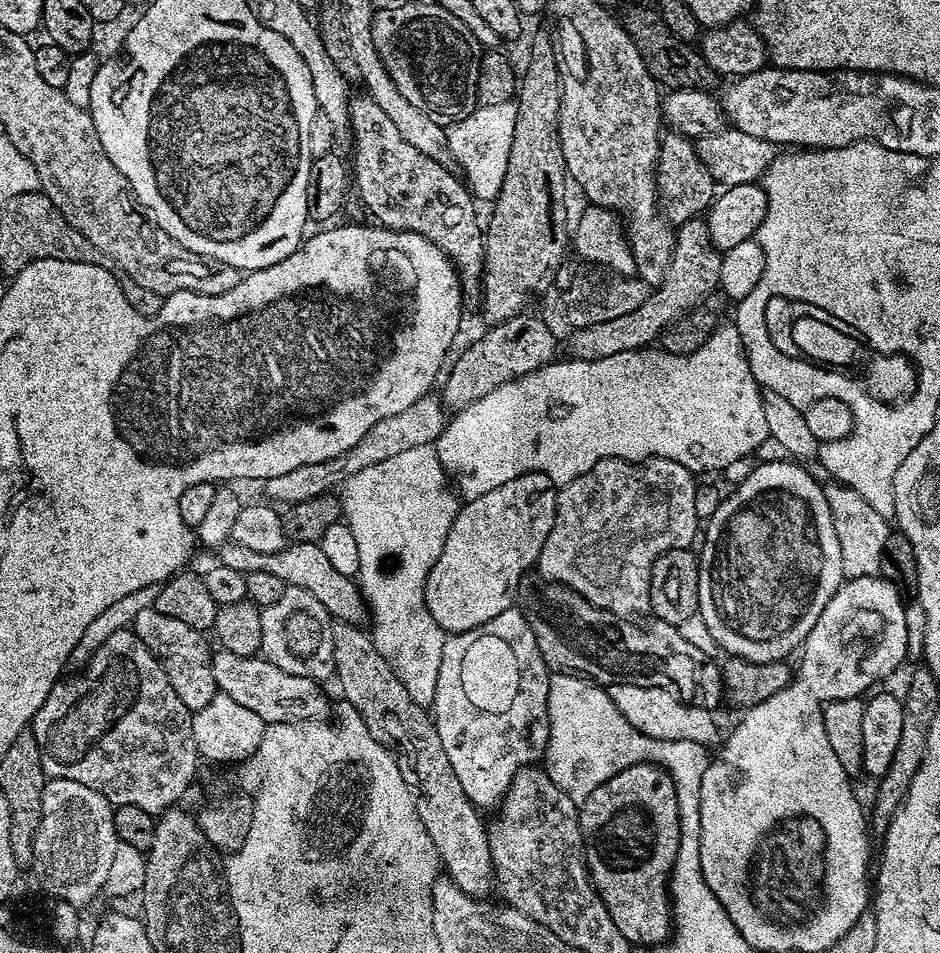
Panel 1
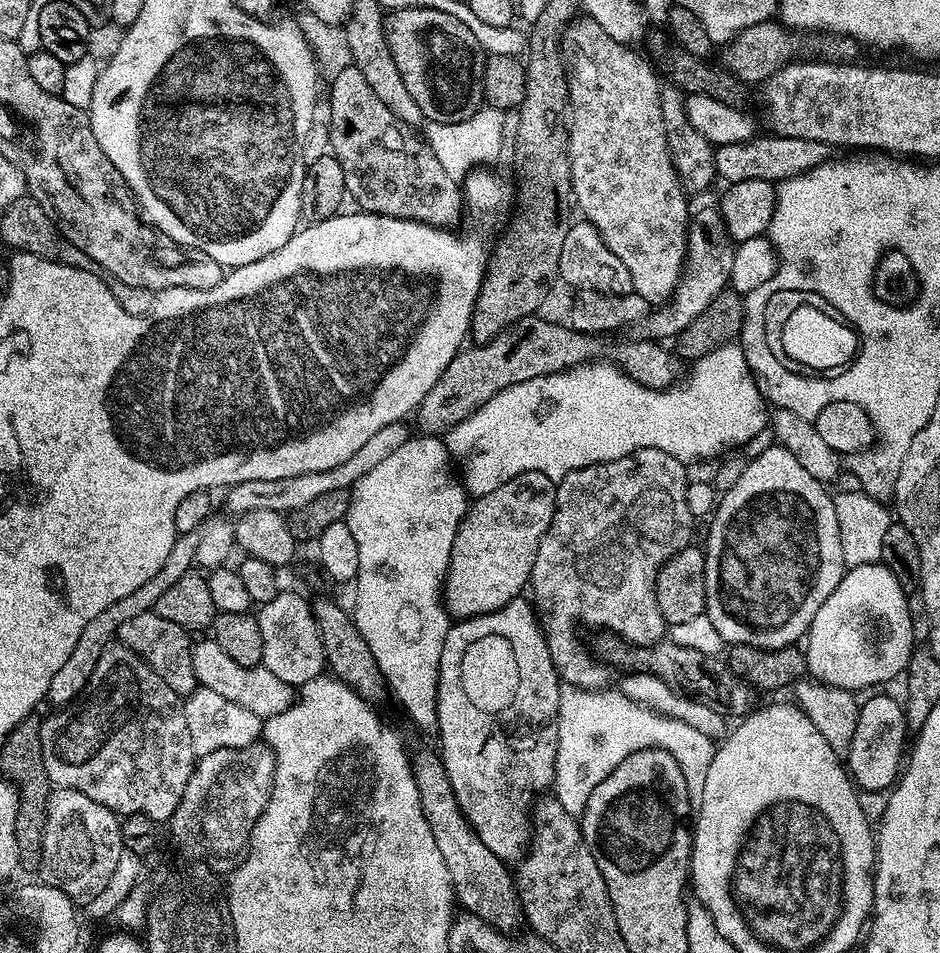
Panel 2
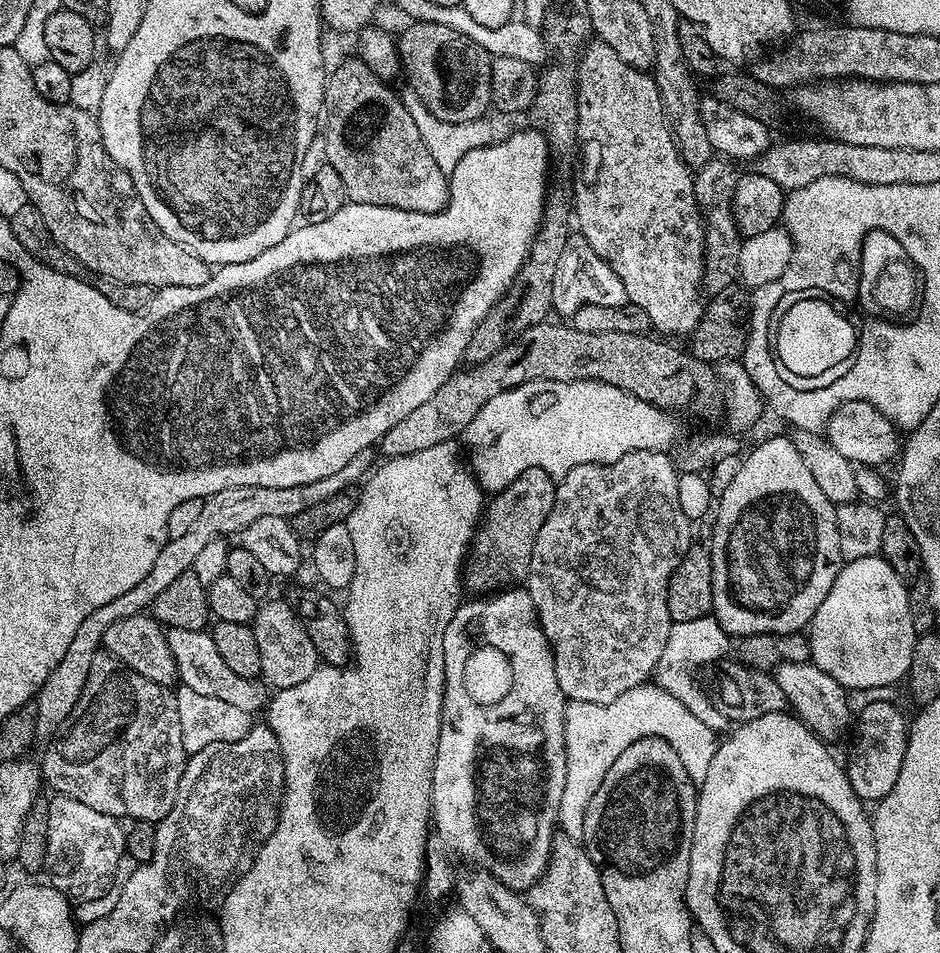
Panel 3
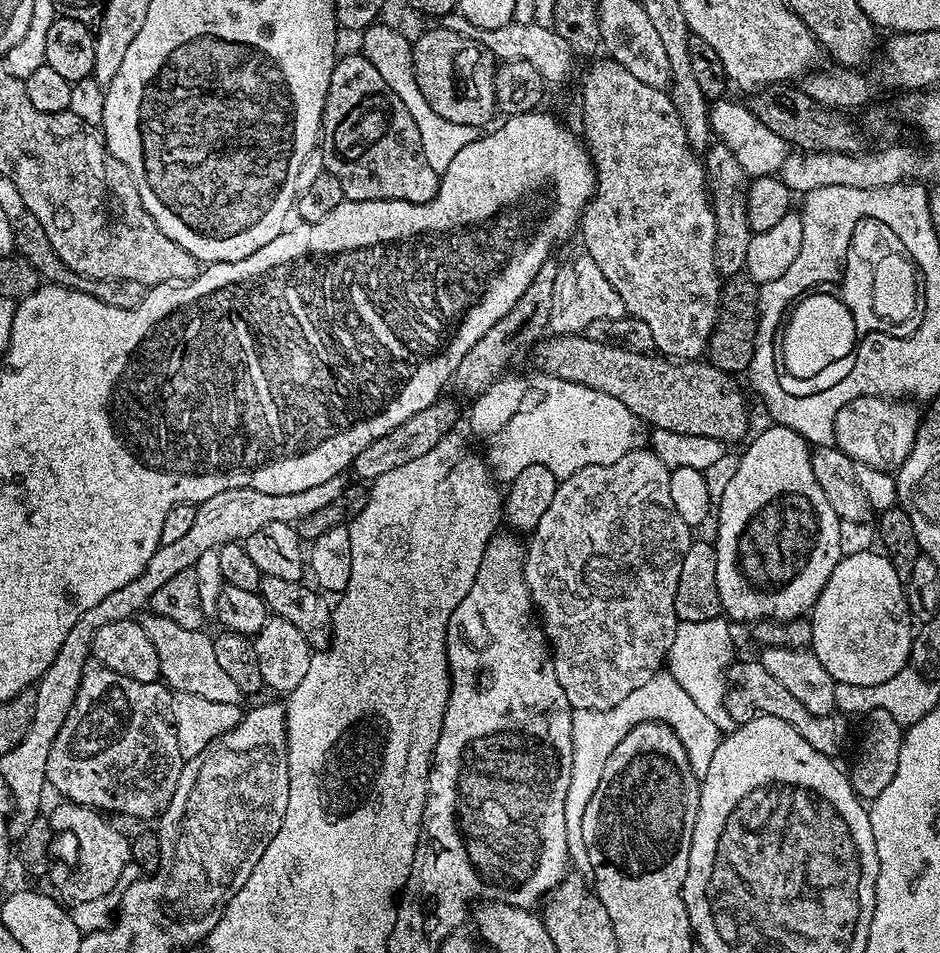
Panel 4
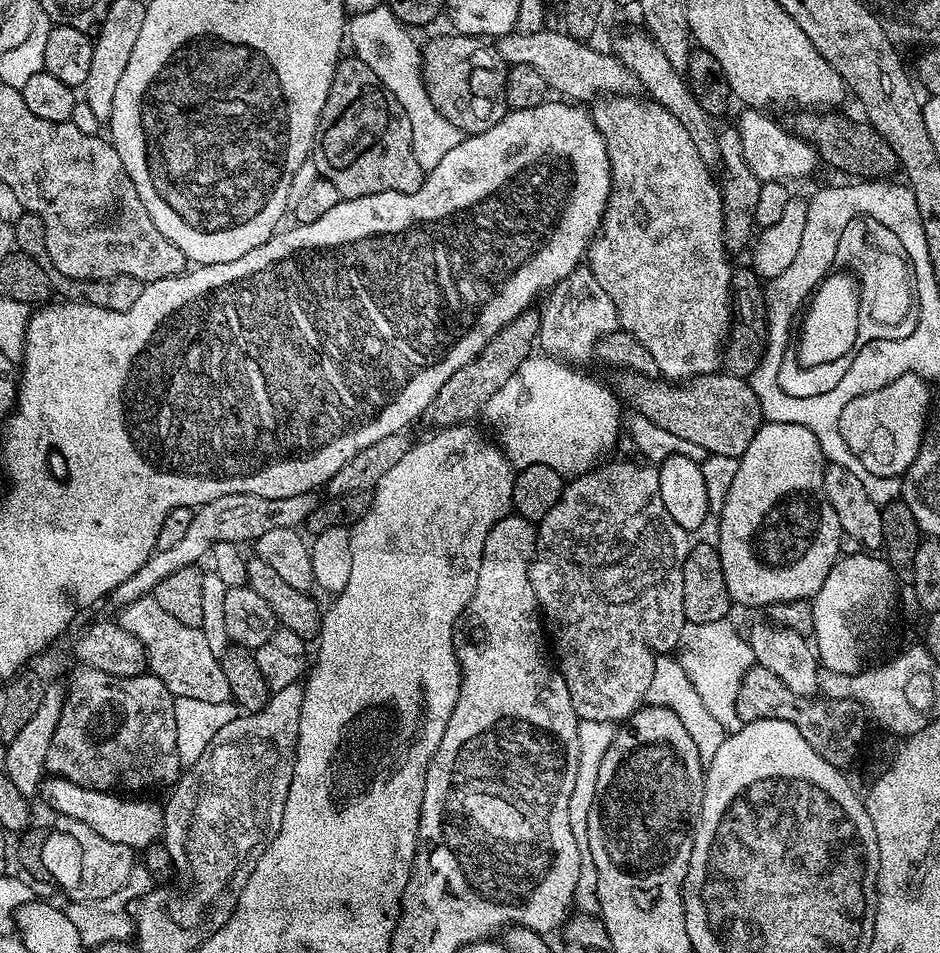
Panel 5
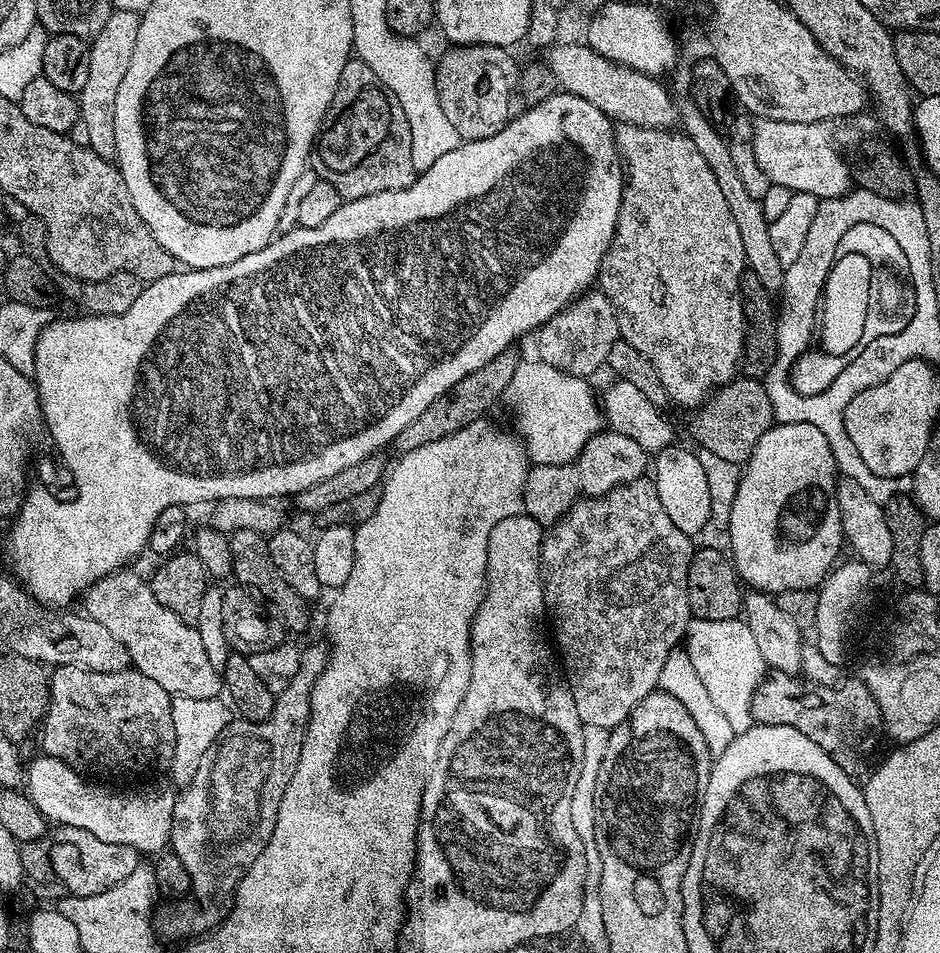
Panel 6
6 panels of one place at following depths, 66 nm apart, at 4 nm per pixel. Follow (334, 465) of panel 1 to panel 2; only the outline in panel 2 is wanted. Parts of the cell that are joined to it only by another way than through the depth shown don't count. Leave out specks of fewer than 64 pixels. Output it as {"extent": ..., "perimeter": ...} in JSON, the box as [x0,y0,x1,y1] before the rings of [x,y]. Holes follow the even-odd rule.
{"extent":[225,422,410,516],"perimeter":[[[401,422],[382,426],[382,429],[378,430],[353,457],[342,462],[341,466],[336,466],[332,471],[307,472],[296,475],[294,478],[254,479],[250,482],[232,485],[225,493],[226,506],[229,509],[226,510],[234,516],[248,513],[250,510],[274,510],[287,514],[301,506],[306,506],[311,500],[318,498],[321,494],[326,494],[327,491],[351,489],[358,478],[374,470],[389,454],[394,454],[398,446],[402,446],[410,439],[410,432],[406,425],[407,423]]]}

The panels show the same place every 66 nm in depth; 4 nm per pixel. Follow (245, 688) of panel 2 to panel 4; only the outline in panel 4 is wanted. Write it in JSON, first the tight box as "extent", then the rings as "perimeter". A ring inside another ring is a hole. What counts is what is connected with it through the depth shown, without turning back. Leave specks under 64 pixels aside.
{"extent":[142,614,242,704],"perimeter":[[[148,614],[142,620],[146,634],[150,634],[150,642],[154,642],[154,650],[158,650],[160,675],[163,683],[173,693],[189,692],[198,694],[198,698],[210,698],[210,702],[226,702],[240,704],[242,693],[238,686],[222,671],[218,658],[214,658],[213,637],[207,636],[204,630],[182,630],[182,626],[170,622],[170,618],[162,618]]]}

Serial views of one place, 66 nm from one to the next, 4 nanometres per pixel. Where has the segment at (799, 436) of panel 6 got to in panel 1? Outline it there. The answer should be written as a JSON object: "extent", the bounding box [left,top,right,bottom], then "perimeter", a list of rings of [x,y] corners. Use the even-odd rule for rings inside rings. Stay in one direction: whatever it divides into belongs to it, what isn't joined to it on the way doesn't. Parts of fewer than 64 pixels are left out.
{"extent":[698,458,846,662],"perimeter":[[[780,458],[784,460],[772,460],[769,464],[763,464],[763,462],[757,463],[756,469],[743,480],[741,484],[735,485],[732,493],[725,495],[721,499],[718,510],[714,510],[714,514],[706,522],[705,534],[706,534],[706,546],[703,547],[702,552],[698,555],[700,561],[700,573],[698,574],[698,602],[700,603],[699,614],[706,622],[707,629],[710,630],[713,635],[714,642],[717,644],[720,650],[727,653],[728,656],[741,656],[746,658],[750,662],[774,662],[775,660],[784,660],[788,658],[788,655],[792,651],[799,649],[803,645],[804,639],[810,634],[810,630],[814,630],[814,622],[818,622],[818,618],[822,614],[822,610],[826,610],[826,606],[830,602],[830,598],[834,598],[834,594],[839,590],[841,584],[844,583],[846,577],[842,570],[842,550],[838,546],[838,534],[834,534],[834,518],[830,518],[830,506],[826,502],[826,494],[824,493],[821,481],[816,481],[810,473],[807,472],[807,467],[801,466],[799,463],[793,462],[788,458]]]}

